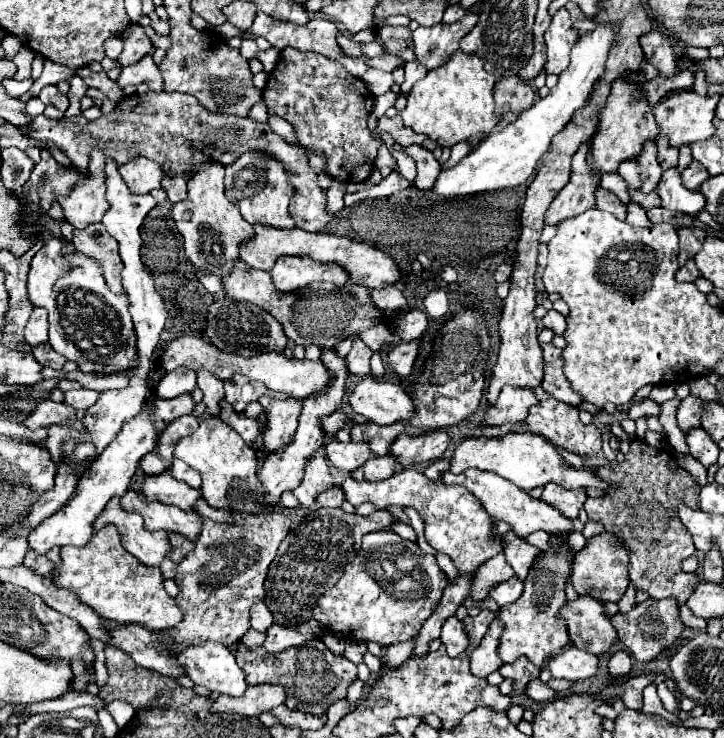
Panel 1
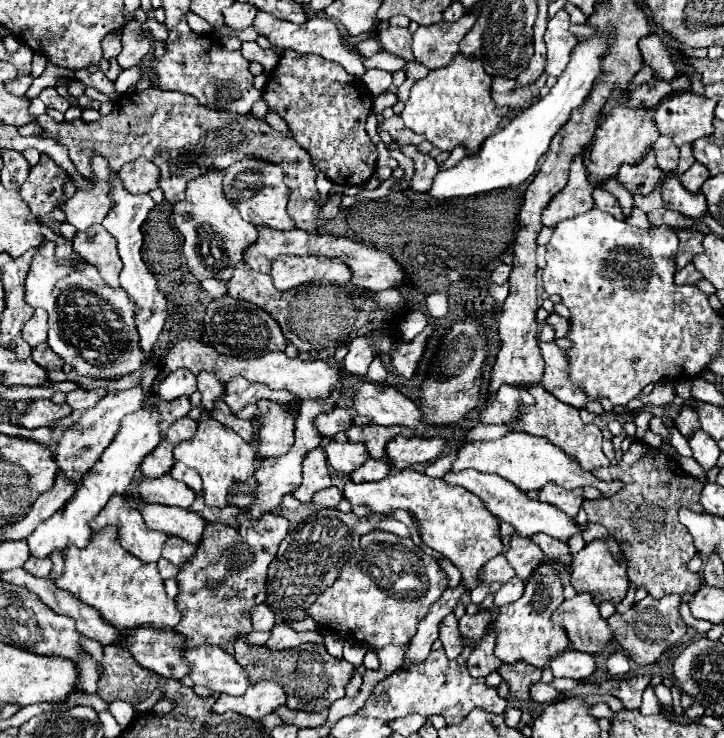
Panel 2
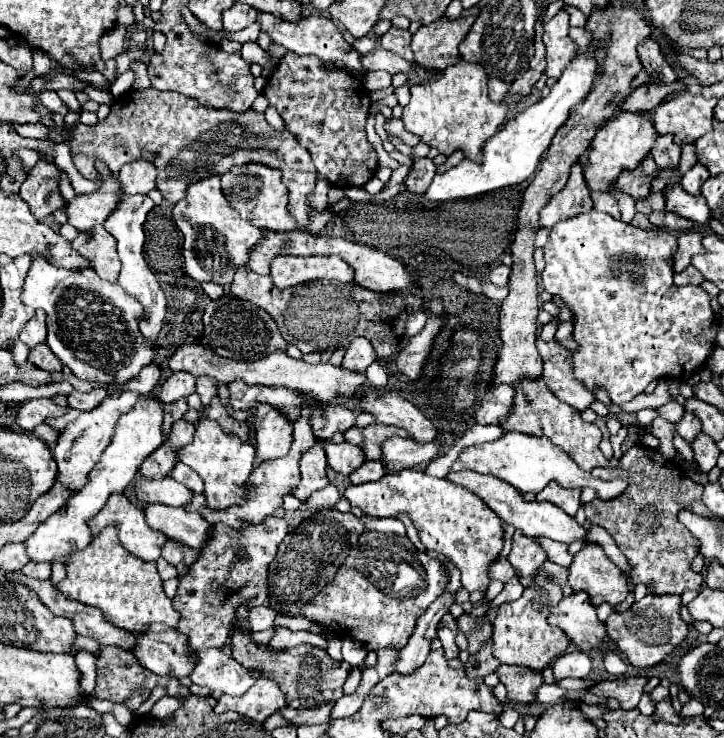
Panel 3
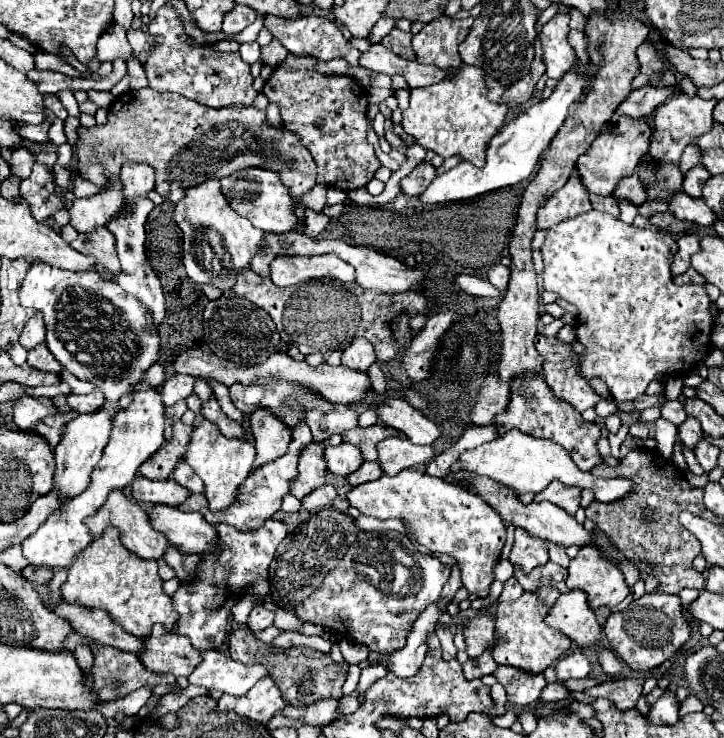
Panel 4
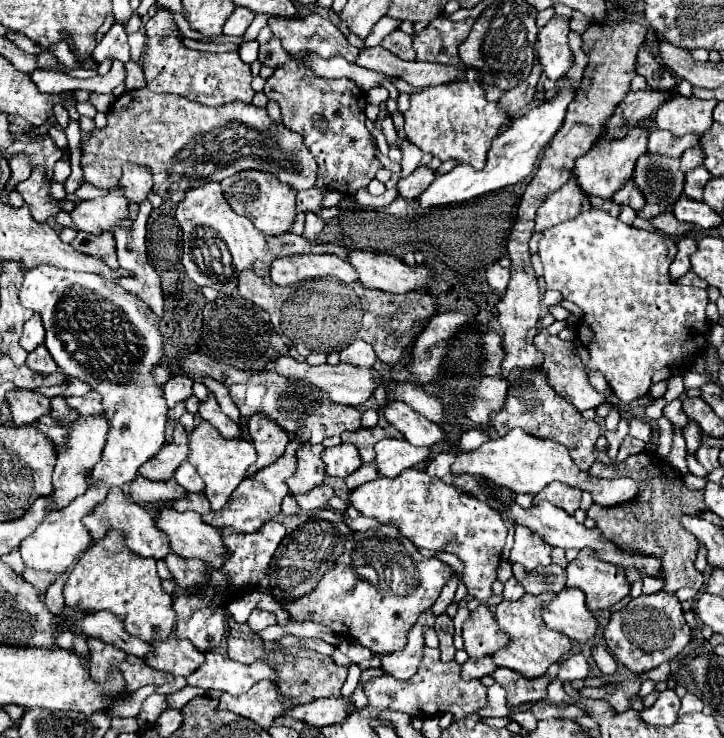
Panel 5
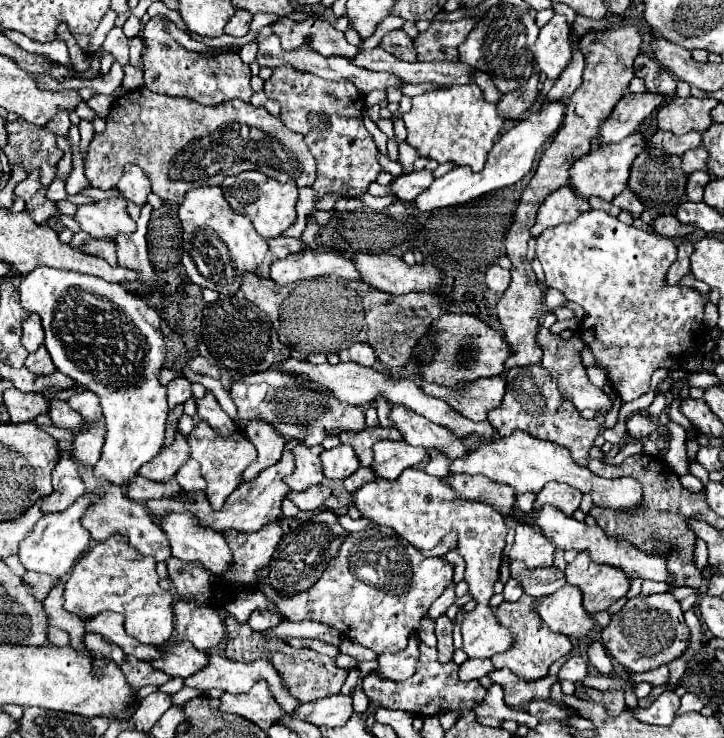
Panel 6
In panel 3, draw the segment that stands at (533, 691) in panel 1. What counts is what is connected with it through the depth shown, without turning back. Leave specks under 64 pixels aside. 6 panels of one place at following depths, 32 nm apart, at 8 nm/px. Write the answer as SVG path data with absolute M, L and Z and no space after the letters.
M543 683L538 688L536 701L546 705L554 705L557 699L562 699L565 696L565 691L558 687L555 683Z

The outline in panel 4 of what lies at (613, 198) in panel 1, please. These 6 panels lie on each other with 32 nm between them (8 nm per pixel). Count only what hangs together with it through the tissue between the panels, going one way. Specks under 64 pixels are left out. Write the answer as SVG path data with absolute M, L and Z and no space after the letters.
M590 196L590 202L592 202L592 208L594 208L594 210L608 212L608 214L612 214L614 218L620 216L618 202L614 200L614 196Z

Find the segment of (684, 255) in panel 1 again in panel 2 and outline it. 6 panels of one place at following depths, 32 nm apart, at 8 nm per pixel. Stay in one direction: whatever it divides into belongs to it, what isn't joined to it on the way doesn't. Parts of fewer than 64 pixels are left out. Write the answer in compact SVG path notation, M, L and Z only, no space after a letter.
M678 230L678 238L680 238L680 250L676 254L676 266L684 268L692 260L692 256L702 252L704 234L698 230Z

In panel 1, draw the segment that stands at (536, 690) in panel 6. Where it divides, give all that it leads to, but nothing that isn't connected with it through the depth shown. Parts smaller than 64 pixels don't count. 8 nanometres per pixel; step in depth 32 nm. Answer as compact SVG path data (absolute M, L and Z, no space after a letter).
M520 656L516 662L512 664L502 664L500 668L500 674L504 678L512 678L514 680L514 690L516 692L524 692L526 684L532 680L532 678L538 678L540 674L540 668L530 664L530 660L526 660L524 656Z

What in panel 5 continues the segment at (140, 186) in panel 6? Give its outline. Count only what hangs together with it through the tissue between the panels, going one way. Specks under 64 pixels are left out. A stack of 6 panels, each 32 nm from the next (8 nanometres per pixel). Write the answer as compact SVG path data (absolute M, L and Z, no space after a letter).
M124 164L120 188L130 202L146 200L146 194L152 190L152 172L140 164Z

